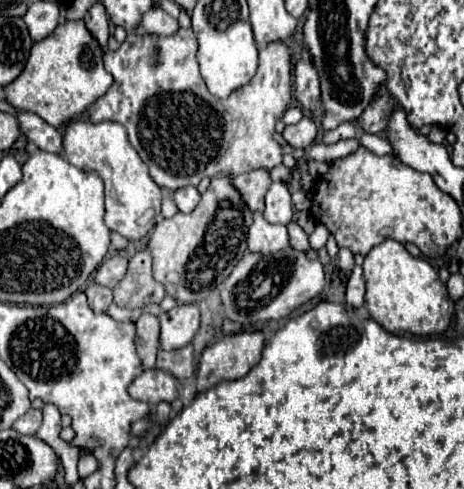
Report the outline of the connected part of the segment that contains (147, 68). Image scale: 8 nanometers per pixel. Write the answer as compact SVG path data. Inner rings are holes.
M178 29L172 37L148 35L132 31L128 33L126 41L116 51L104 53L104 69L114 77L114 85L88 107L88 119L98 121L116 121L126 127L128 139L132 147L138 151L146 167L150 169L150 177L162 187L176 191L186 185L198 185L204 177L216 175L230 175L236 177L238 173L248 173L254 169L272 171L276 165L282 163L280 143L274 141L274 125L284 115L290 103L290 49L282 41L268 43L260 49L260 65L258 73L252 81L240 89L236 89L226 101L214 97L198 69L198 41L192 29ZM158 47L160 65L154 67L154 49Z

